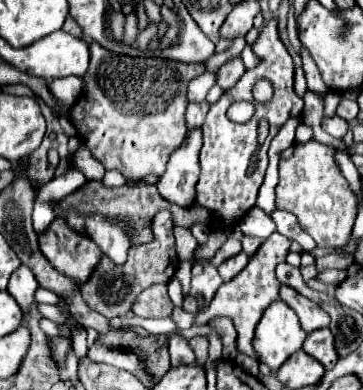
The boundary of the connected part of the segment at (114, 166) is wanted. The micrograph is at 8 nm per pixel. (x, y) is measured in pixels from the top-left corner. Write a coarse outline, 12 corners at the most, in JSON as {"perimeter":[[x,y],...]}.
{"perimeter":[[91,42],[79,140],[127,180],[161,176],[203,64]]}

